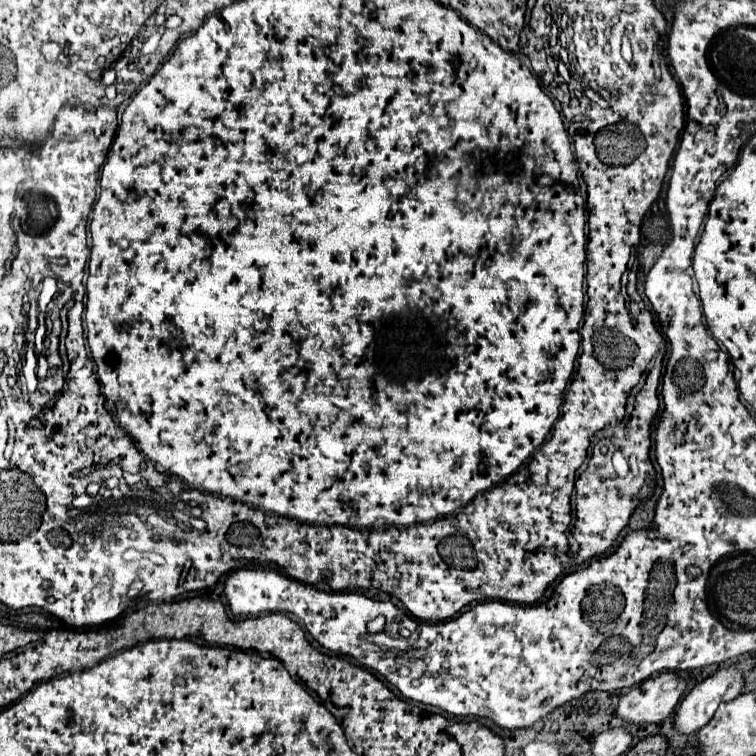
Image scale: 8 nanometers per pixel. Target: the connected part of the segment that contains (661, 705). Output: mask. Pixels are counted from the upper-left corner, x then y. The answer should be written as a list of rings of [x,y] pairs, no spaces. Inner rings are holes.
[[[659,673],[635,685],[619,699],[617,717],[635,725],[667,719],[685,691],[685,679],[675,673]]]

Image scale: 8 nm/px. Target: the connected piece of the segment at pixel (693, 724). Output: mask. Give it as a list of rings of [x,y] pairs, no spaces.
[[[721,669],[695,685],[675,711],[673,727],[681,735],[691,735],[705,727],[715,715],[719,703],[727,703],[741,693],[743,677],[737,669]]]

